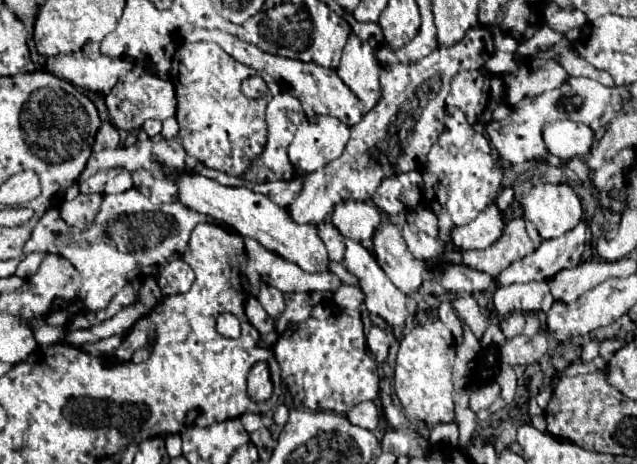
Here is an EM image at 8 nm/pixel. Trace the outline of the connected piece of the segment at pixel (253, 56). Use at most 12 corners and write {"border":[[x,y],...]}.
{"border":[[222,30],[186,42],[216,42],[236,62],[278,76],[306,116],[348,126],[364,112],[334,68],[268,54]]}

